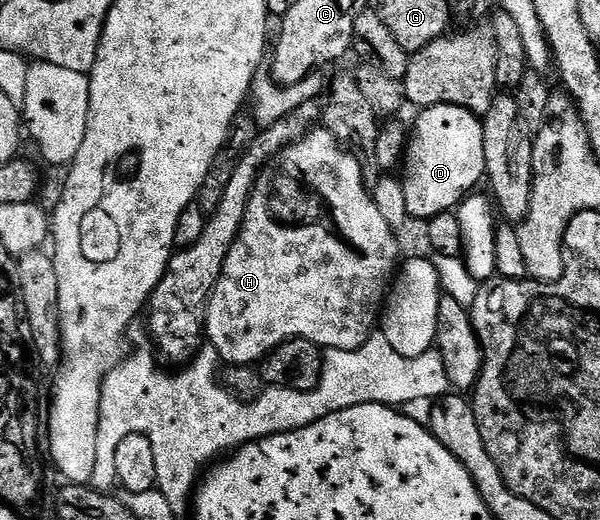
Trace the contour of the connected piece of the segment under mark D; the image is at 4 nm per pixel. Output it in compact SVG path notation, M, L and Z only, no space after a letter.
M436 104L430 108L420 109L416 113L417 125L411 128L407 147L403 157L403 198L407 198L407 210L415 221L427 222L435 214L454 211L466 197L472 193L477 183L482 183L485 176L485 159L483 158L483 120L463 106Z

